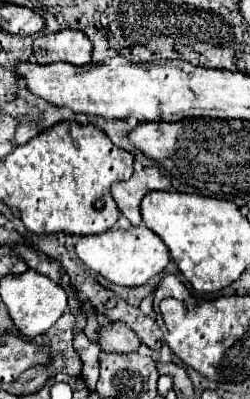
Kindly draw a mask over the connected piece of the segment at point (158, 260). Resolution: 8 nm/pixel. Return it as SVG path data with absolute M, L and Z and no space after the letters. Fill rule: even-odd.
M144 224L132 226L128 230L112 228L96 236L82 236L76 244L76 254L88 268L98 272L106 280L120 286L128 286L128 288L146 284L152 276L160 274L170 260L170 252L166 244L154 232L150 232Z

